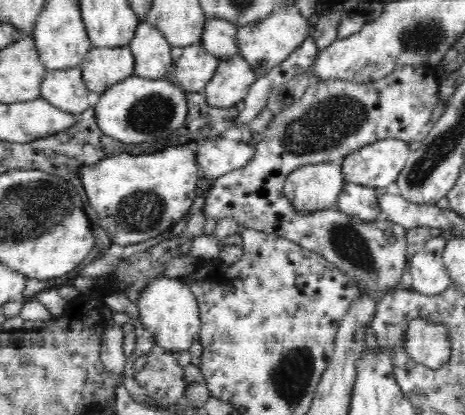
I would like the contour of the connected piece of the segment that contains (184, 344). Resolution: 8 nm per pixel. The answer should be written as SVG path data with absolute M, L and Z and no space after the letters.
M167 276L154 279L140 295L138 299L138 309L140 309L140 319L142 325L146 325L146 329L154 335L156 344L165 350L173 353L188 351L194 343L194 339L198 337L200 331L200 312L198 302L184 283L176 278L168 278Z

